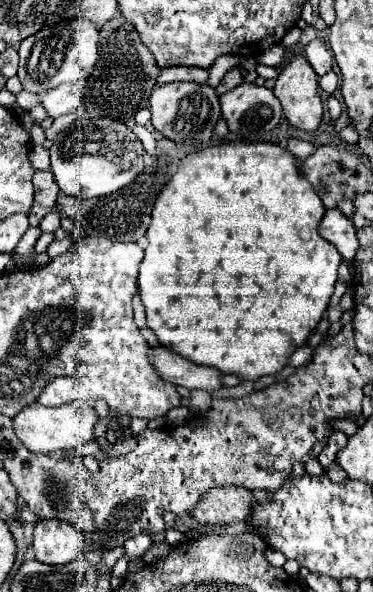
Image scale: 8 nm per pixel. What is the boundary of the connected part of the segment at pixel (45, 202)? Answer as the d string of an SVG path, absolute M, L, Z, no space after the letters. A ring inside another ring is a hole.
M37 170L33 176L33 186L35 186L35 202L29 212L29 224L39 226L41 218L55 210L59 186L55 184L53 172L49 170Z

